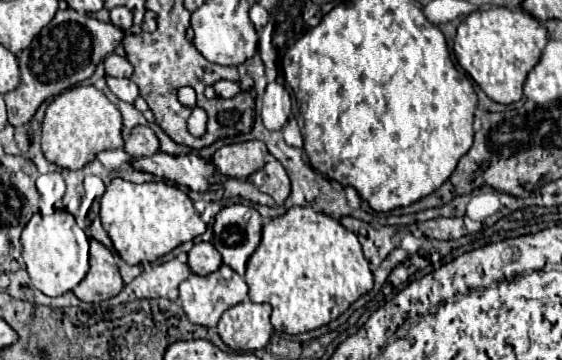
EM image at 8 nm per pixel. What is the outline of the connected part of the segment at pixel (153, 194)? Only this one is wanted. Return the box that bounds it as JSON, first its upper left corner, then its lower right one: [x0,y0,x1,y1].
[100,179,206,265]

